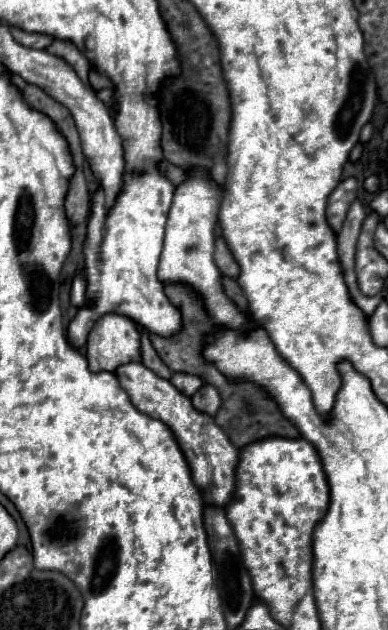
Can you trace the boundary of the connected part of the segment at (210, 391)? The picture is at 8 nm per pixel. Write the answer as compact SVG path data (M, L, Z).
M207 383L191 397L191 401L193 401L193 407L197 411L207 413L207 415L215 415L219 405L221 405L221 397L219 397L217 389L213 385L207 385Z

